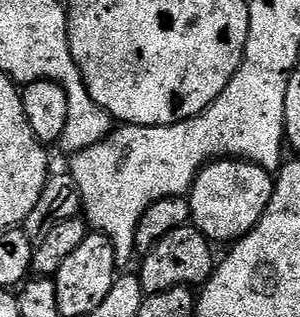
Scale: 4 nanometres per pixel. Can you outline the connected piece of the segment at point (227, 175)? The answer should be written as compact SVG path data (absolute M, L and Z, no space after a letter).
M223 158L211 160L194 178L190 187L190 218L193 227L199 228L211 242L229 245L247 236L260 222L264 210L274 193L275 177L249 160Z

